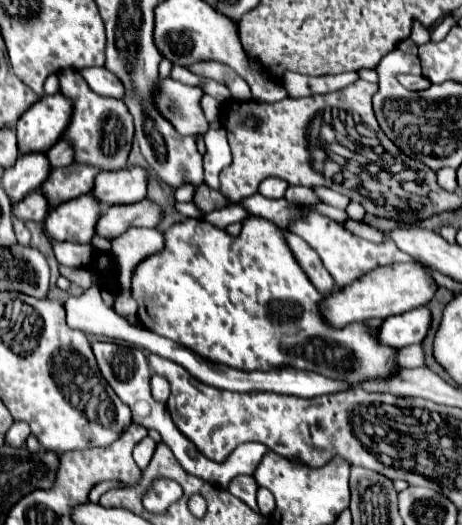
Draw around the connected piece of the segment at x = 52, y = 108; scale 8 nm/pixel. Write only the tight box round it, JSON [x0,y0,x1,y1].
[16,95,70,153]

